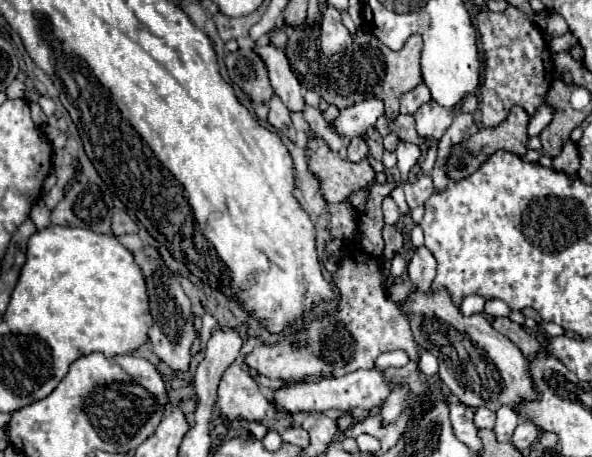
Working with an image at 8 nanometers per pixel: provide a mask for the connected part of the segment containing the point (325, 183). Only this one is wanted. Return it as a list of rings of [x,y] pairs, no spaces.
[[[311,136],[307,144],[309,154],[309,172],[313,172],[319,180],[319,192],[329,204],[337,204],[345,200],[351,192],[363,188],[373,180],[375,172],[369,164],[355,164],[339,158],[327,142],[319,136]]]

